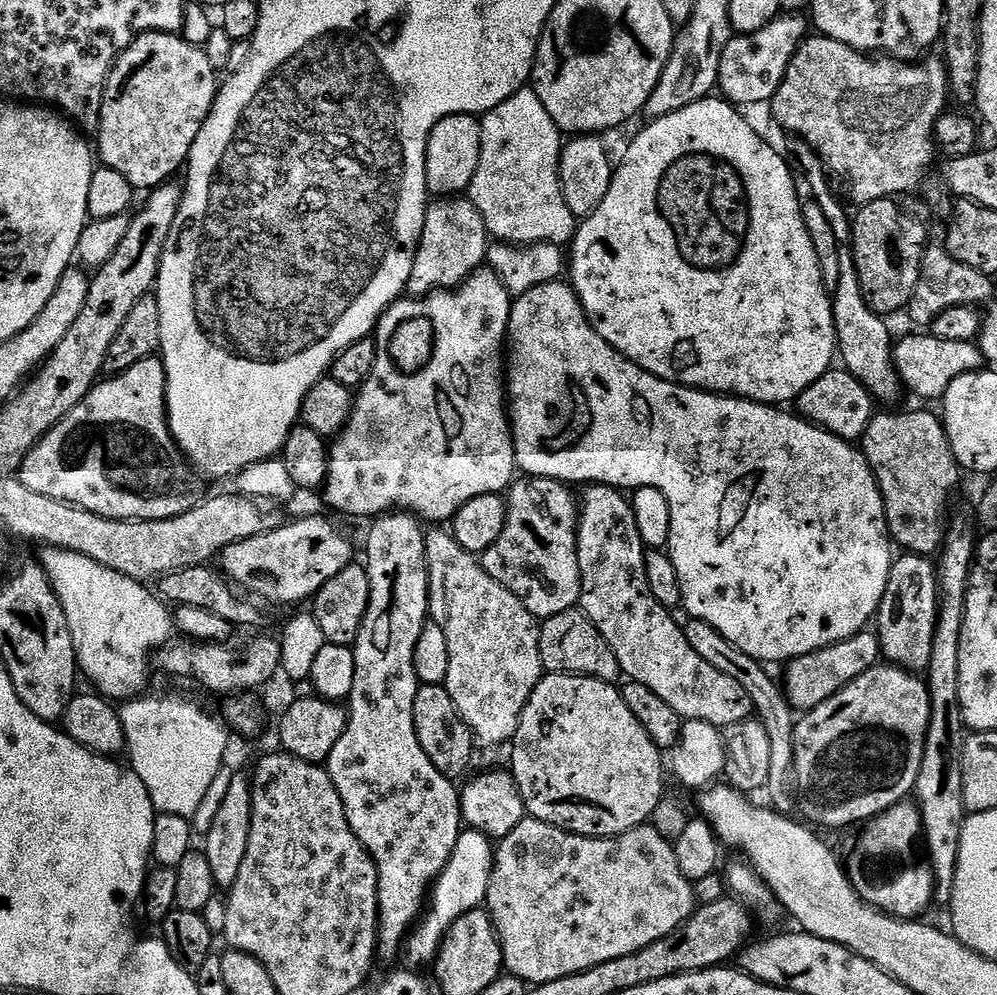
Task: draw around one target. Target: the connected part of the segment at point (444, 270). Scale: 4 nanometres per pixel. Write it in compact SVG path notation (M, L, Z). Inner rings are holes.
M437 197L429 201L418 230L407 289L413 295L422 296L433 290L456 287L483 265L489 243L490 237L480 211L467 197Z

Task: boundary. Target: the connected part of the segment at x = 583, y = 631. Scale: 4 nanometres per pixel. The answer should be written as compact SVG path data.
M579 607L547 617L540 624L540 662L548 672L575 672L609 682L621 675L620 663L614 658L606 638L602 638L600 631Z

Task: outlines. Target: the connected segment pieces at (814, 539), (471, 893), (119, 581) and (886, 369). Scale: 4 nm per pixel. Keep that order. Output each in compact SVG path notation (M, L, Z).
M560 282L536 284L532 288L519 293L513 299L512 313L508 319L508 335L506 337L506 392L510 397L510 431L512 434L512 447L516 449L517 469L532 478L547 478L561 482L584 480L583 482L611 484L613 486L619 485L621 483L619 480L625 480L628 486L649 484L658 490L662 490L662 494L666 494L666 502L670 502L670 518L672 519L670 522L670 538L668 539L666 551L674 562L674 570L678 574L682 608L688 611L687 615L691 619L701 620L710 626L714 626L714 630L718 630L718 634L722 634L722 638L734 642L734 646L738 646L738 650L750 654L755 660L761 662L769 662L768 660L774 660L776 658L786 660L793 655L804 655L807 652L811 652L813 648L822 648L825 644L844 640L845 637L852 636L853 633L861 631L867 625L864 623L867 620L869 623L875 617L876 608L880 604L882 594L886 590L887 578L894 559L894 551L892 552L894 544L890 539L890 533L888 531L888 520L884 517L886 496L885 493L881 492L880 487L877 486L876 479L870 470L868 459L865 458L863 451L855 443L843 440L840 436L835 436L833 432L828 432L827 429L820 427L820 425L804 419L803 416L797 414L795 411L792 411L793 413L780 412L784 410L770 404L761 404L759 400L746 400L743 396L710 392L702 388L690 388L682 384L677 384L674 380L663 380L660 376L655 376L646 370L642 370L633 360L627 360L621 352L614 350L614 346L610 346L610 342L606 342L606 338L602 338L602 334L598 334L598 330L594 330L594 326L588 321L587 316L584 315L584 307L580 305L580 300L577 298L575 290L572 289L571 283L556 283Z
M464 830L456 839L456 845L454 846L452 853L450 854L448 861L445 862L444 868L440 870L439 875L436 876L434 883L430 888L430 906L432 902L432 909L423 913L422 919L411 929L410 935L406 940L406 948L408 944L408 960L407 963L412 966L416 964L431 965L434 960L434 953L440 947L441 940L444 933L455 922L459 916L464 912L468 912L474 908L479 908L485 903L486 896L486 880L489 871L492 858L494 855L494 844L488 836L484 835L480 831Z
M45 547L41 552L44 553L38 556L38 563L48 575L48 581L66 614L79 671L83 675L85 672L97 684L95 687L113 701L120 702L135 697L143 689L140 687L144 684L144 652L151 653L157 646L173 639L173 613L167 608L169 605L155 591L152 593L147 583L115 572L82 554L66 548L50 547Z
M851 247L840 248L840 262L838 284L830 292L839 359L844 359L843 367L866 386L873 398L877 401L892 400L902 392L900 375L896 373L894 336L888 333L883 318L868 305L871 303L858 282L858 270L854 266Z

